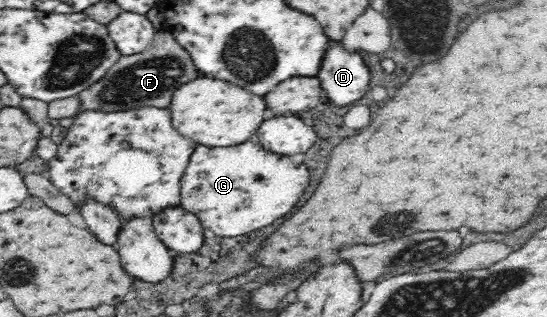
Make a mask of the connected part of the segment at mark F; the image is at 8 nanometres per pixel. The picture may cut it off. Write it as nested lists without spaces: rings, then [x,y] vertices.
[[[165,29],[156,31],[153,42],[142,54],[121,56],[106,72],[106,75],[94,83],[90,89],[80,93],[82,110],[126,111],[145,105],[169,108],[174,91],[198,79],[200,73],[190,56],[174,35]]]

